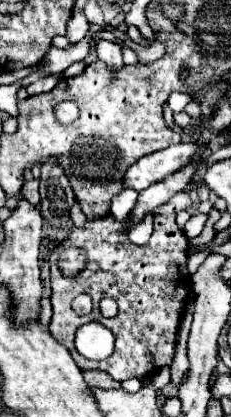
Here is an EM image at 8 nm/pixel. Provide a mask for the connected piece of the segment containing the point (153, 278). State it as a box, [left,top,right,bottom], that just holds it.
[49,192,193,380]

